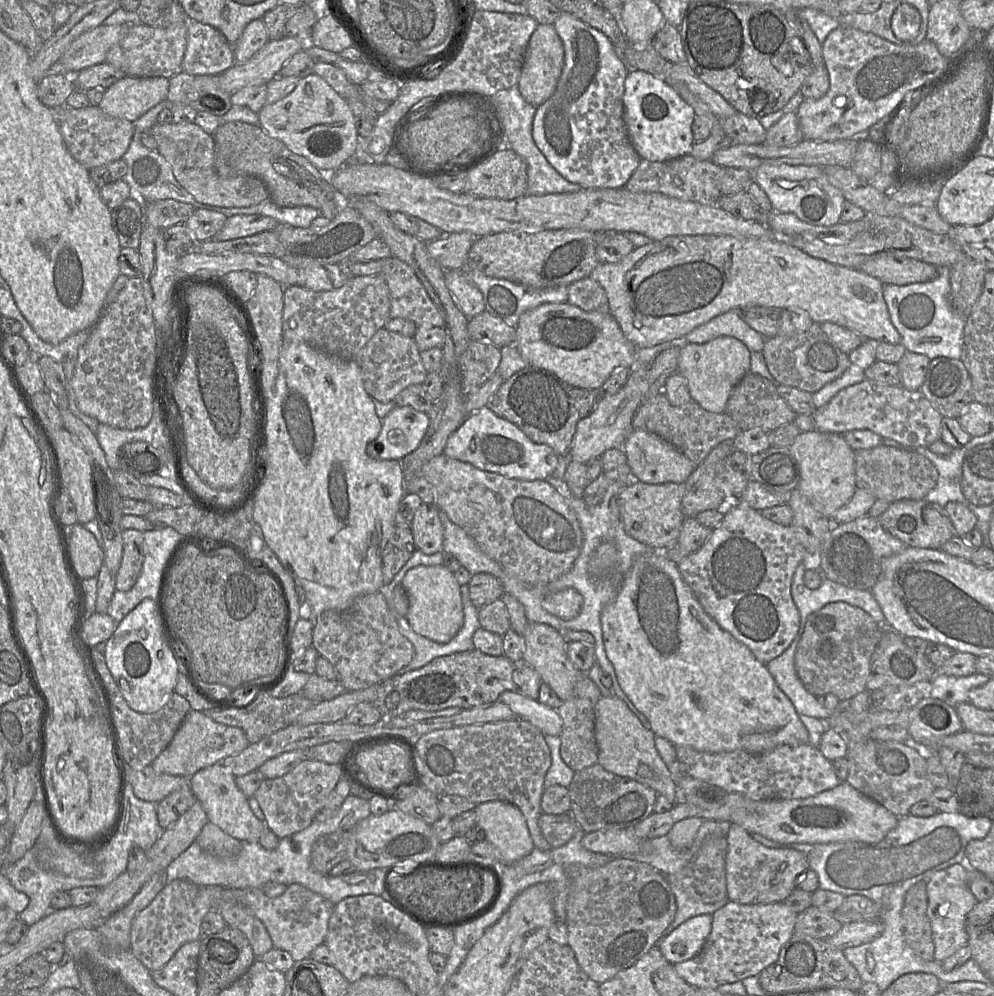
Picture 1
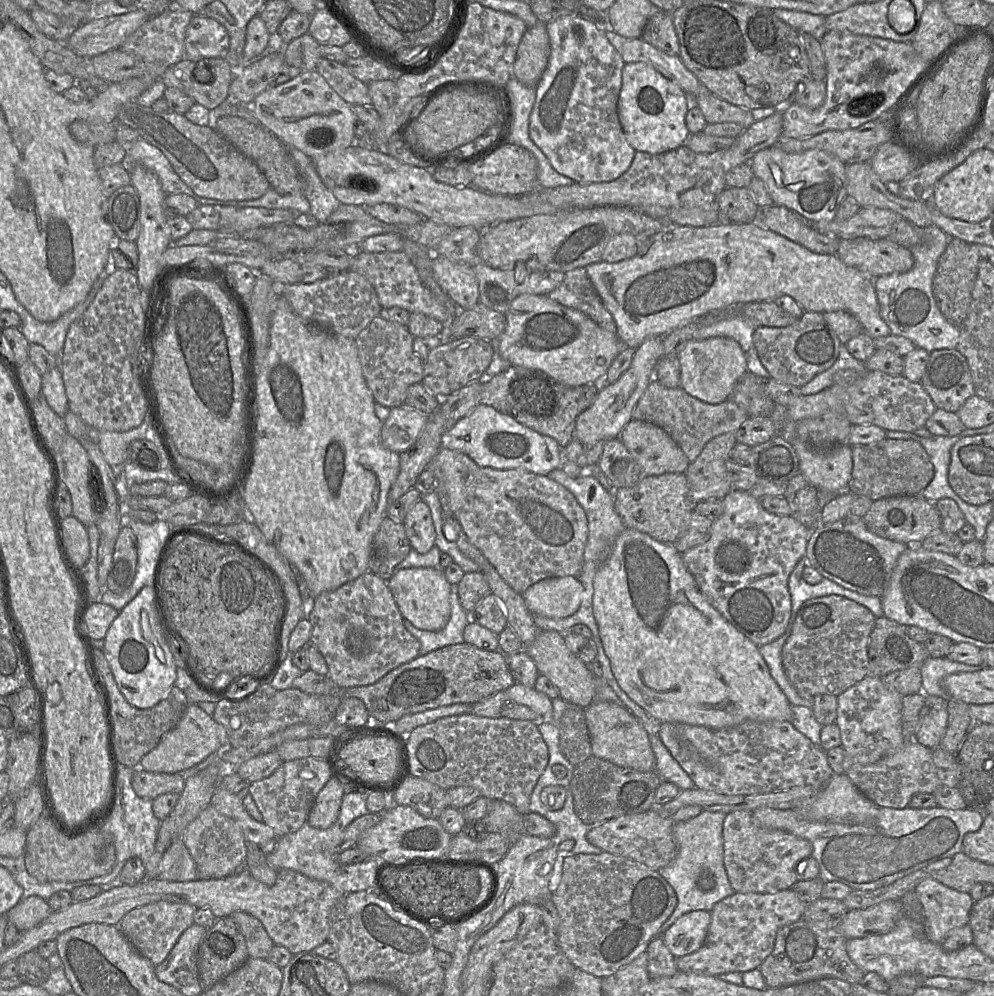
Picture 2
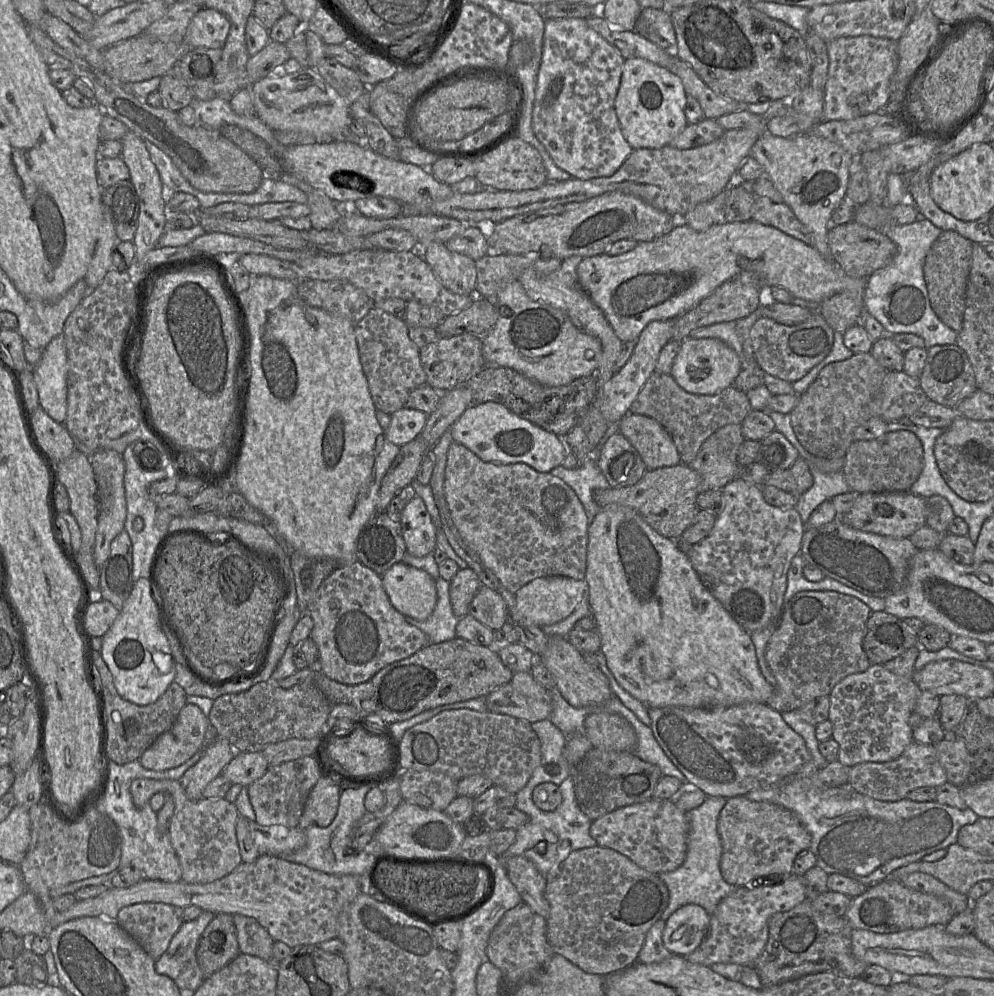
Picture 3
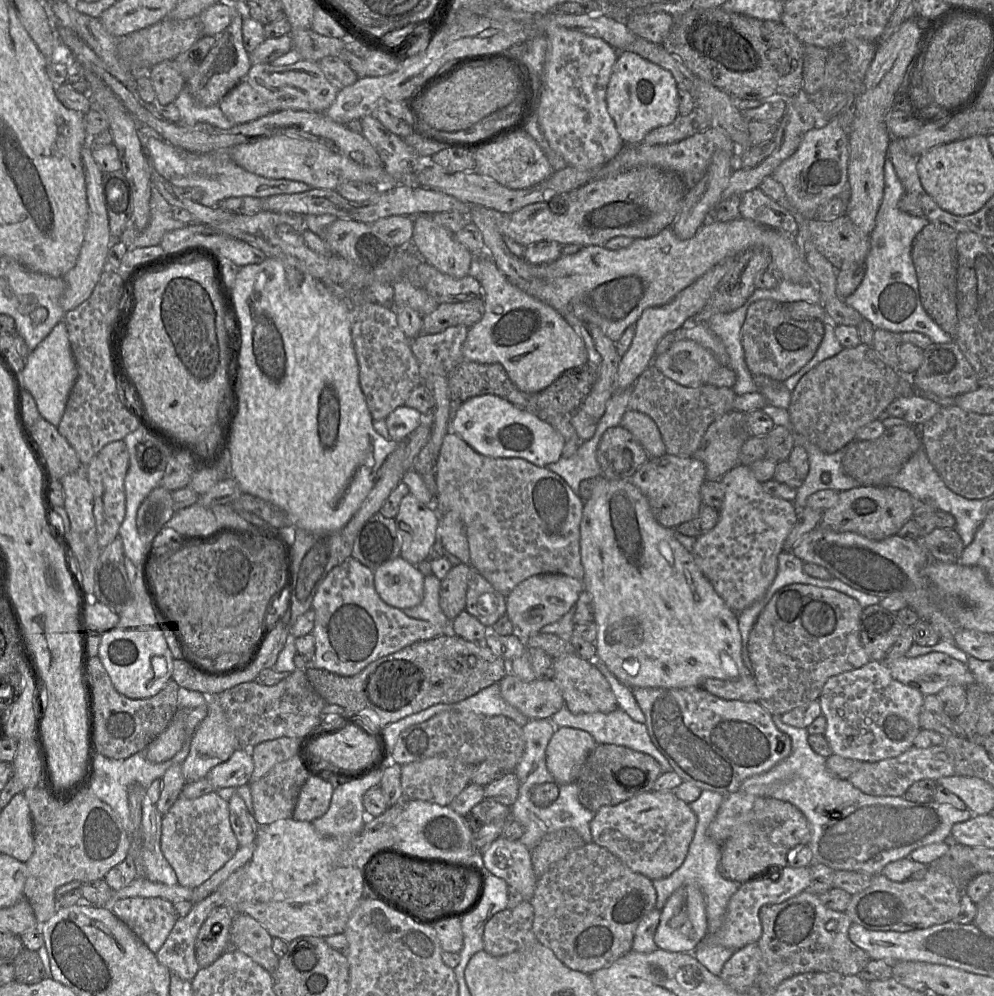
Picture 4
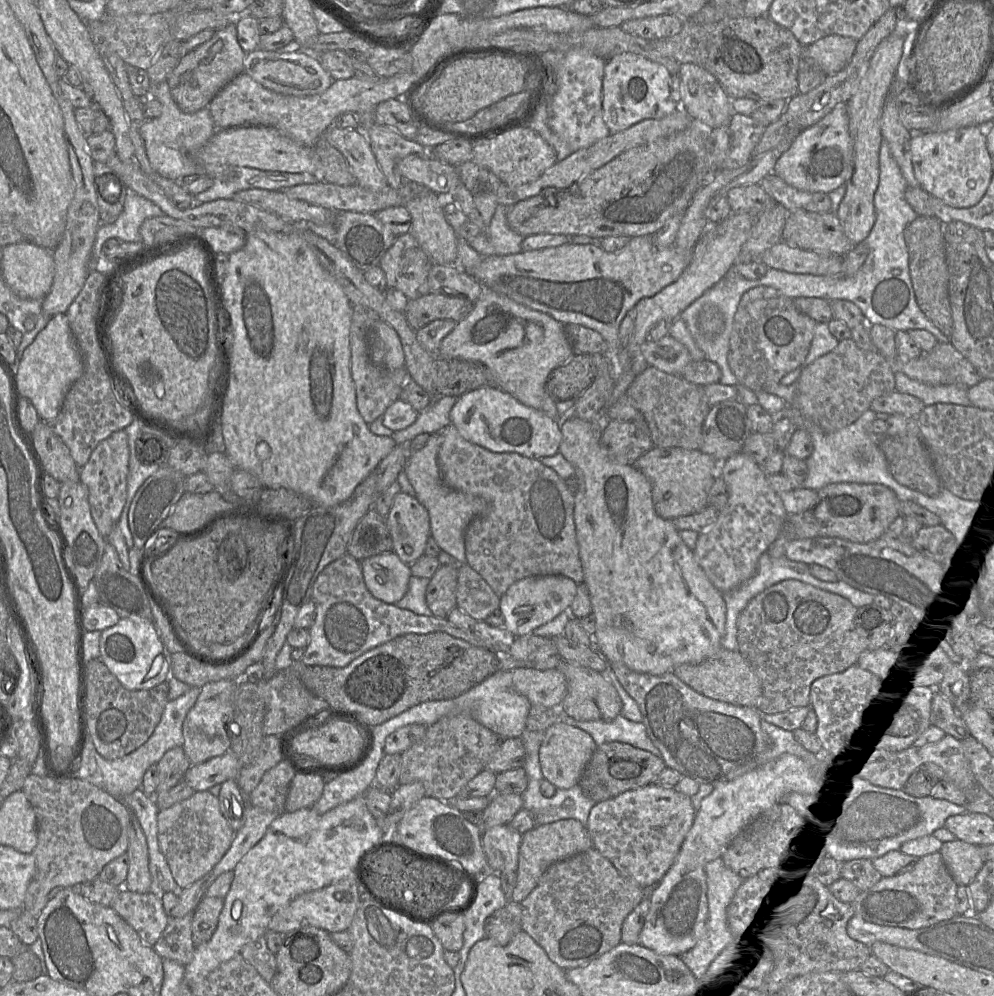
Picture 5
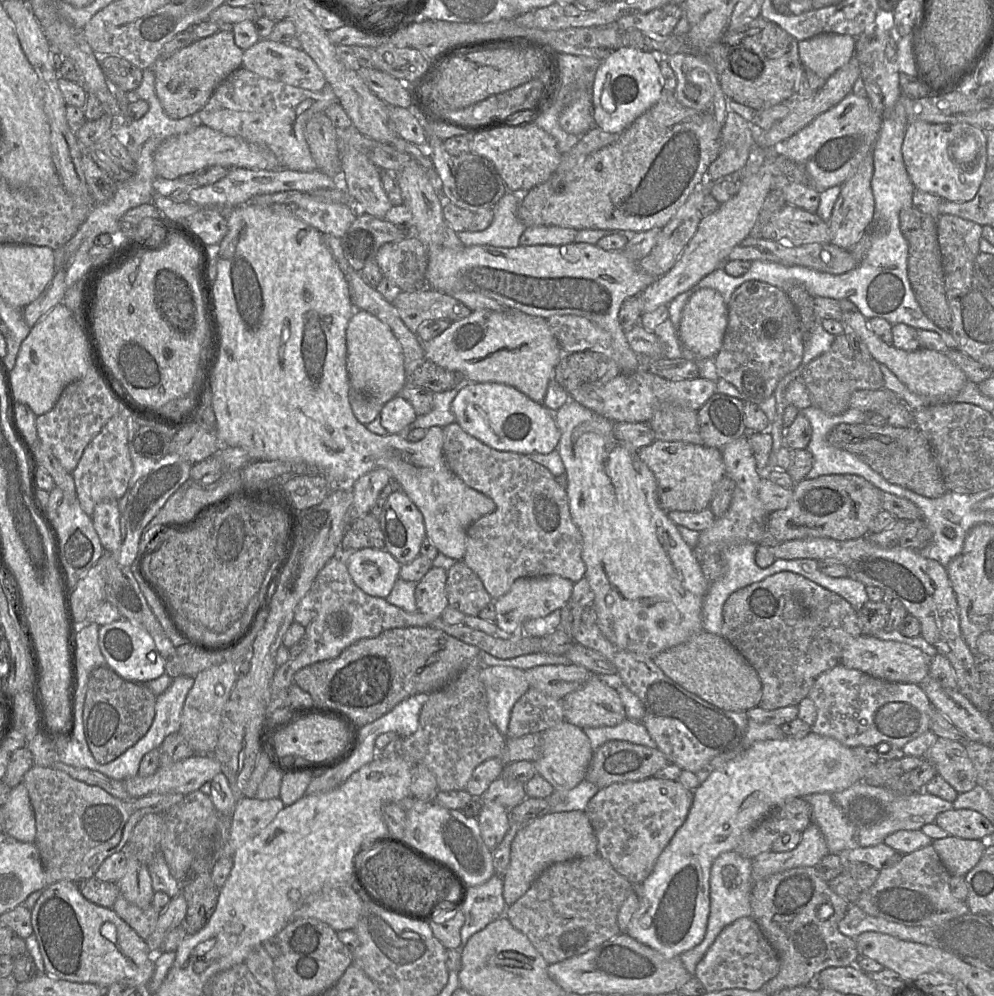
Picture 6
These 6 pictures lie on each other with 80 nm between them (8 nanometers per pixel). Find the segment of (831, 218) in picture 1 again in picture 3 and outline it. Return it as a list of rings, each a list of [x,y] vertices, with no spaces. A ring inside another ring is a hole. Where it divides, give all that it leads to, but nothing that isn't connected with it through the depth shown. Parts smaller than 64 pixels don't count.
[[[764,133],[754,144],[751,156],[763,167],[785,203],[813,236],[813,247],[825,258],[831,258],[827,233],[833,224],[831,215],[846,197],[853,157],[838,144],[811,134],[791,138]]]

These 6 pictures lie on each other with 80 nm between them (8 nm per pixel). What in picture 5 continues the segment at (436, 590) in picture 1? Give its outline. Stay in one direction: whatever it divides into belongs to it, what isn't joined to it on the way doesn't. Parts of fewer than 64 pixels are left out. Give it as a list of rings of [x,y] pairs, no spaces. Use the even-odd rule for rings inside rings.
[[[384,553],[360,562],[365,585],[372,596],[395,605],[406,594],[412,576],[410,566],[393,553]]]

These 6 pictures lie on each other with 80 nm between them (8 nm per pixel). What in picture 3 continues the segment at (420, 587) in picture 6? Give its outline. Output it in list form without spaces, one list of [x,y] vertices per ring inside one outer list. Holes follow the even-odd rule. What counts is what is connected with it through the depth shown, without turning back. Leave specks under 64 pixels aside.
[[[459,569],[449,587],[452,611],[457,618],[468,614],[469,605],[481,586],[480,579],[472,569]]]

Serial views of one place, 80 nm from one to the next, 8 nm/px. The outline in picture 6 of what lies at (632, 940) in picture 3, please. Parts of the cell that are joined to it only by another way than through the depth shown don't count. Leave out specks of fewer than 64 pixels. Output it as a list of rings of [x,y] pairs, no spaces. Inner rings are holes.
[[[600,855],[574,858],[546,867],[527,892],[506,907],[504,916],[530,940],[550,965],[584,954],[618,936],[621,933],[617,923],[618,912],[632,889],[632,884]]]

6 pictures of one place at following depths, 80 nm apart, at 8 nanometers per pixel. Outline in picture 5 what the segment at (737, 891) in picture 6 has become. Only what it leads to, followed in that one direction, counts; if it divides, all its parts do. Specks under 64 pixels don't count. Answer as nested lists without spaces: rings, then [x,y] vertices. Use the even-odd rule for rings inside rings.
[[[722,855],[706,864],[705,873],[708,900],[706,930],[700,941],[692,949],[680,956],[689,970],[703,979],[715,959],[734,937],[734,925],[728,923],[727,908],[744,881],[742,876],[733,872],[724,864]]]

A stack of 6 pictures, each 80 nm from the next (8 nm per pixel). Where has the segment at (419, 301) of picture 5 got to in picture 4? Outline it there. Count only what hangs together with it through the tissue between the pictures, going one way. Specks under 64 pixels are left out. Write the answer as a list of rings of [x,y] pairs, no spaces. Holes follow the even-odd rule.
[[[481,298],[438,304],[433,312],[423,316],[421,334],[435,334],[457,325],[471,327],[483,317],[484,311]]]

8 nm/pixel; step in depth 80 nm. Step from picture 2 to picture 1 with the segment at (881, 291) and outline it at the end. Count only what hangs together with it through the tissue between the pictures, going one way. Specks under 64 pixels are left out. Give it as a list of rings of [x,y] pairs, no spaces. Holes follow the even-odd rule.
[[[940,266],[937,269],[938,276],[932,281],[904,286],[884,284],[883,297],[891,322],[907,351],[924,354],[930,359],[939,356],[960,359],[967,317],[957,314],[949,302],[949,267]]]

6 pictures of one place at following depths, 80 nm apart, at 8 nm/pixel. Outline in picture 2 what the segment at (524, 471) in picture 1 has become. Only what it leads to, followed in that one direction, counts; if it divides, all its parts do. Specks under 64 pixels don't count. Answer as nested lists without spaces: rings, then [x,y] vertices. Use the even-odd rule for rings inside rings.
[[[483,403],[475,406],[447,430],[443,436],[443,447],[468,455],[480,466],[500,470],[522,468],[547,475],[561,466],[562,447],[554,438],[542,435]]]

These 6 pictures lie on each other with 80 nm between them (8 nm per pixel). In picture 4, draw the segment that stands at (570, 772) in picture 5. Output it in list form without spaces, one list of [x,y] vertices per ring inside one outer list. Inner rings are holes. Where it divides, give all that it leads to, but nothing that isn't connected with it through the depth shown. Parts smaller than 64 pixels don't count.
[[[569,727],[555,729],[546,748],[546,765],[557,785],[574,783],[588,755],[597,746],[593,736]]]

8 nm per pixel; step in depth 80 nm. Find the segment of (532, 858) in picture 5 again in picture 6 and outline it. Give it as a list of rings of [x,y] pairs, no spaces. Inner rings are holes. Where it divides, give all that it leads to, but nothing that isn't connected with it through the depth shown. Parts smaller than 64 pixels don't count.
[[[585,811],[548,812],[531,820],[518,830],[511,843],[510,863],[502,877],[506,905],[509,906],[522,897],[540,873],[551,864],[596,855],[598,855],[597,837]]]

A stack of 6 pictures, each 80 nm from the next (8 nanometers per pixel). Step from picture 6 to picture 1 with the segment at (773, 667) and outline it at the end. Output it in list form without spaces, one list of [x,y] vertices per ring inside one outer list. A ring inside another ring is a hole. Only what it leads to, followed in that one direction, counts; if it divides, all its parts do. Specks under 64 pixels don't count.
[[[845,602],[828,603],[811,613],[798,642],[794,663],[796,673],[811,694],[834,694],[840,701],[867,689],[871,657],[882,633],[882,626],[868,613]]]

